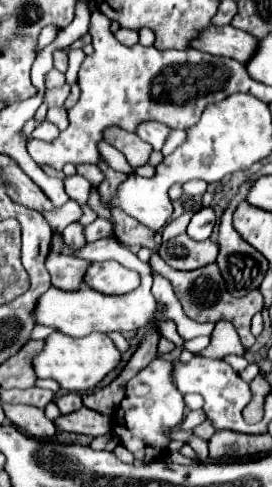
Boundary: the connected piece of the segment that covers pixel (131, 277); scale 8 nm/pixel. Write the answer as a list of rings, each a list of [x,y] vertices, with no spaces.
[[[93,262],[85,274],[85,284],[101,294],[127,294],[141,284],[141,276],[119,262]]]

